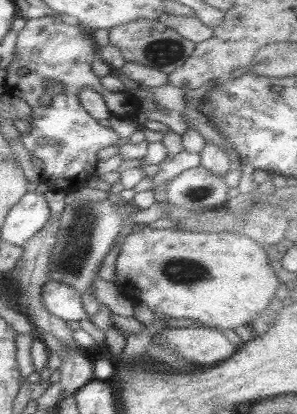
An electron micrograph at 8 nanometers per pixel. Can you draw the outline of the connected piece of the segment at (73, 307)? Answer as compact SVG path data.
M48 280L41 289L41 302L47 313L66 321L89 319L81 304L81 296L68 284Z

